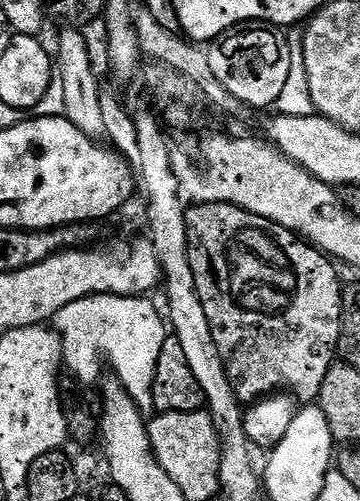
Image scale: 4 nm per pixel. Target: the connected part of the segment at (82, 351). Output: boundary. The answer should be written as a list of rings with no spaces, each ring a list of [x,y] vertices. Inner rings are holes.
[[[97,293],[75,303],[67,303],[55,318],[55,332],[61,339],[61,356],[66,370],[70,369],[85,385],[93,385],[101,377],[101,360],[109,361],[116,380],[128,391],[142,414],[149,415],[153,408],[153,380],[155,363],[167,336],[167,321],[157,314],[155,306],[145,297],[116,297]]]

